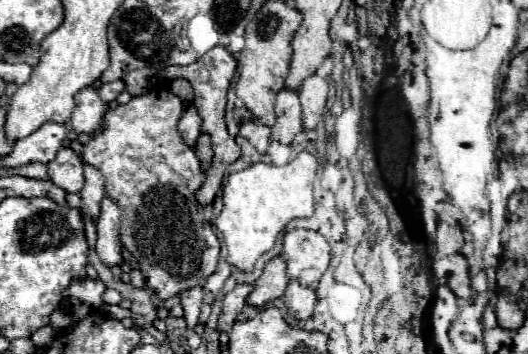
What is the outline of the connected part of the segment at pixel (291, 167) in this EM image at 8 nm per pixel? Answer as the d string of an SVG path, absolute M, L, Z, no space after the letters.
M302 151L288 165L276 167L268 163L256 163L244 171L232 173L222 187L222 213L214 227L224 237L228 247L226 261L236 269L250 273L258 257L274 247L278 233L298 217L310 217L314 211L312 181L316 177L318 161L312 153Z

